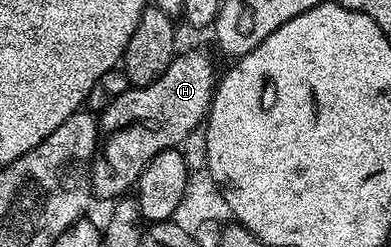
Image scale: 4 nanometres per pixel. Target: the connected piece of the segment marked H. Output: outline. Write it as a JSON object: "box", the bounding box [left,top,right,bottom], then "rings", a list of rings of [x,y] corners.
{"box":[97,51,216,151],"rings":[[[186,51],[175,54],[168,69],[156,81],[146,87],[131,86],[112,105],[108,105],[97,116],[98,130],[103,136],[113,137],[120,133],[120,129],[128,129],[128,125],[140,125],[142,117],[156,117],[158,127],[156,133],[168,135],[170,146],[164,145],[164,151],[178,149],[185,144],[186,139],[194,131],[203,126],[204,120],[210,110],[210,103],[214,99],[216,74],[214,63],[202,51]]]}

